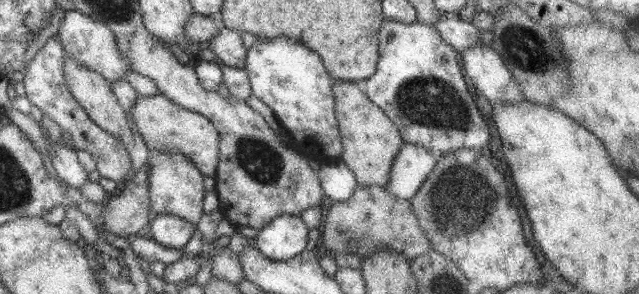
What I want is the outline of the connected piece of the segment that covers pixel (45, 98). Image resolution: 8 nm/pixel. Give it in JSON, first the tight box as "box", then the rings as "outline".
{"box":[23,35,132,182],"outline":[[[52,35],[27,63],[23,73],[25,97],[30,104],[36,105],[40,109],[42,115],[47,115],[56,125],[60,126],[60,129],[70,134],[75,150],[90,154],[95,161],[95,169],[98,171],[99,177],[110,179],[112,182],[119,182],[127,171],[132,169],[127,150],[120,139],[113,137],[108,131],[100,129],[70,95],[64,84],[62,70],[62,59],[64,57],[65,54],[57,36]]]}

